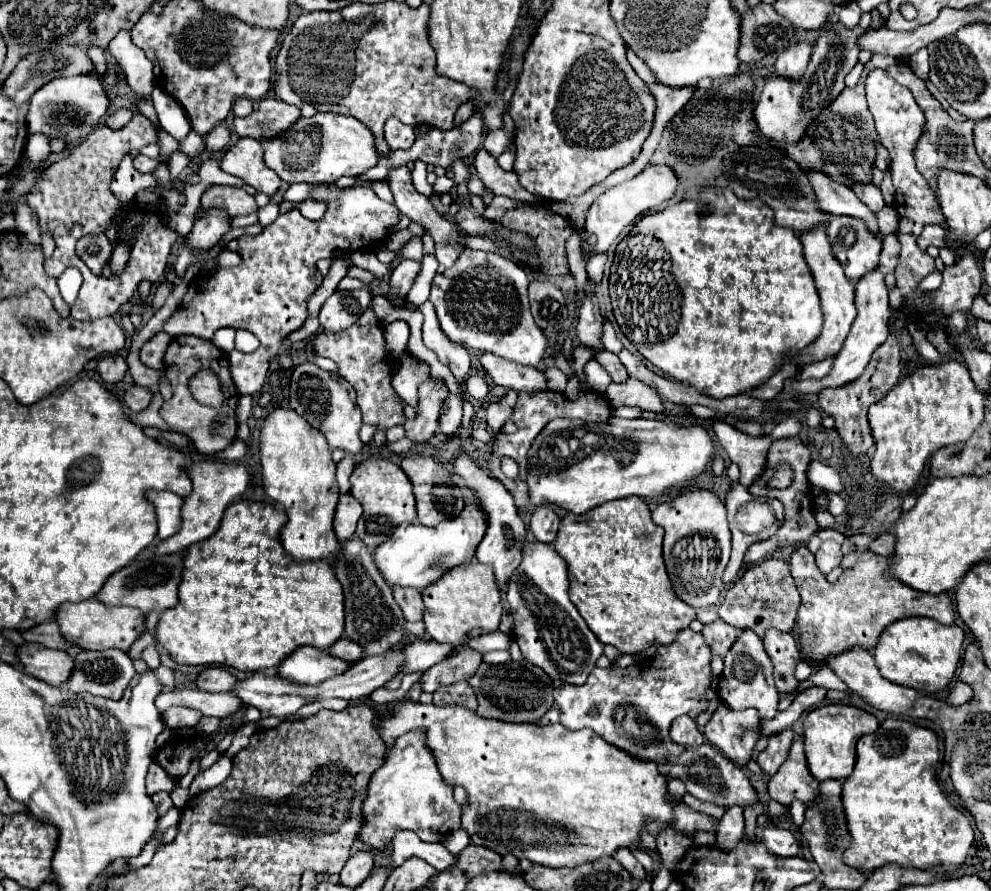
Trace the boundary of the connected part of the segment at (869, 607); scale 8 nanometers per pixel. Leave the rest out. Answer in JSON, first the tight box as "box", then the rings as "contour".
{"box":[791,545,955,669],"contour":[[[805,545],[797,547],[791,555],[791,577],[801,595],[801,605],[797,611],[797,643],[803,661],[811,663],[813,669],[821,669],[829,657],[849,651],[853,647],[863,647],[871,651],[883,629],[903,617],[929,617],[939,623],[953,623],[955,613],[947,593],[929,595],[921,591],[911,591],[895,579],[885,579],[883,571],[889,557],[863,551],[857,563],[841,573],[835,583],[825,581],[825,575],[817,569],[813,553]]]}

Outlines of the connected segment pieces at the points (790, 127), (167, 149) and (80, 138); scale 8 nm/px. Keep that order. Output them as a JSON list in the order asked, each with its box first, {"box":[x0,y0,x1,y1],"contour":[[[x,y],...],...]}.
[{"box":[755,23,873,143],"contour":[[[827,23],[823,27],[821,37],[813,45],[809,67],[799,81],[769,75],[755,107],[755,121],[759,125],[759,131],[773,141],[787,141],[787,143],[799,141],[807,125],[845,89],[845,75],[855,67],[859,55],[857,37],[865,35],[865,31],[871,29],[873,25],[869,25],[867,29],[863,29],[861,25],[847,29],[843,23],[837,25]]]},{"box":[157,131,179,155],"contour":[[[160,131],[157,133],[158,139],[159,139],[159,147],[160,147],[160,153],[162,155],[170,155],[174,151],[178,150],[179,143],[178,141],[173,138],[171,135],[169,135],[166,131]]]},{"box":[27,75,109,147],"contour":[[[93,75],[51,79],[31,97],[29,103],[31,103],[27,113],[29,133],[49,135],[49,139],[63,137],[71,147],[77,147],[87,139],[87,135],[93,133],[93,129],[101,123],[101,117],[107,113],[109,107],[107,91],[101,85],[101,81],[95,79]]]}]

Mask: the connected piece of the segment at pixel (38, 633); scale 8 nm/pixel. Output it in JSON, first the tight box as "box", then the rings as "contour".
{"box":[23,621,79,653],"contour":[[[55,621],[41,623],[41,625],[25,631],[23,637],[29,643],[39,643],[39,645],[49,647],[49,649],[63,649],[67,653],[77,653],[79,651],[75,645],[69,645],[69,641],[63,639],[63,635],[61,635],[61,631],[59,631]]]}

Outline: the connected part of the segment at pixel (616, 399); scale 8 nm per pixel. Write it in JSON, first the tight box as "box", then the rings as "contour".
{"box":[605,377,665,415],"contour":[[[629,377],[625,383],[609,383],[605,395],[607,395],[607,399],[613,399],[613,407],[635,405],[645,411],[653,411],[657,415],[665,413],[665,405],[663,405],[663,399],[659,397],[659,393],[653,387],[641,383],[633,377]]]}

